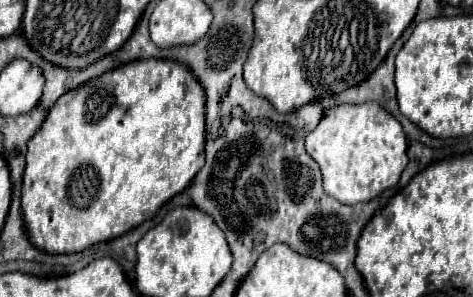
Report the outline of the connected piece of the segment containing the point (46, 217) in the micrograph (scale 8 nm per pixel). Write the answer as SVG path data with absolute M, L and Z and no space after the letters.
M168 59L130 61L64 93L50 107L44 127L28 141L22 215L32 245L46 253L78 253L154 217L168 199L190 185L204 165L204 105L204 89L192 71Z

